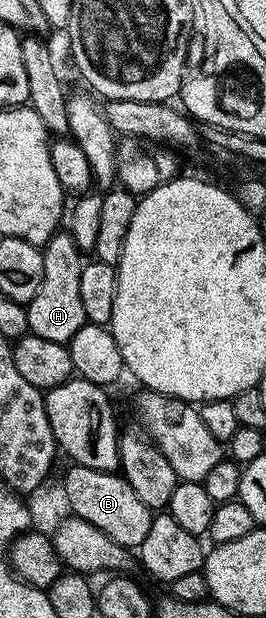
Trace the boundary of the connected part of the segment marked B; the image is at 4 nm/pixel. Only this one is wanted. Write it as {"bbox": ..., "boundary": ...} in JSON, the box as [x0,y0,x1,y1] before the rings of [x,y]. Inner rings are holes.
{"bbox":[61,464,153,548],"boundary":[[[74,464],[68,465],[67,475],[63,478],[61,490],[66,495],[70,513],[76,518],[93,524],[124,548],[138,548],[149,533],[153,512],[137,497],[137,492],[129,488],[129,484],[119,472],[97,472],[93,468],[85,468]]]}

